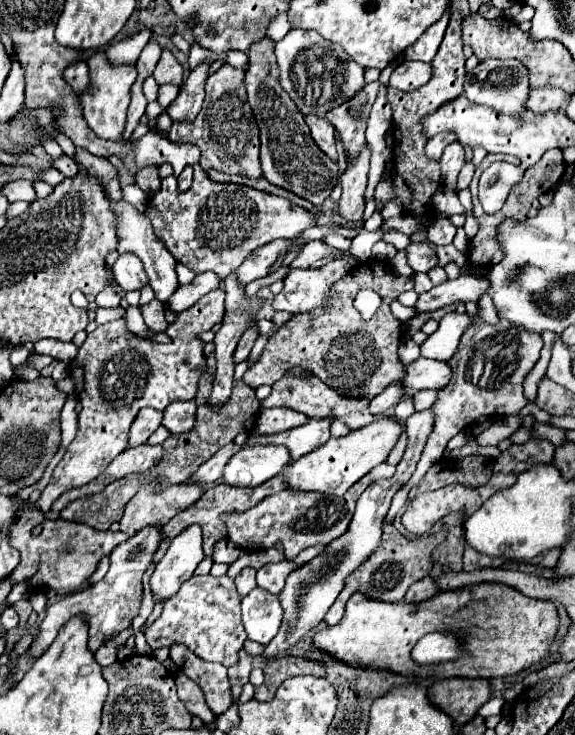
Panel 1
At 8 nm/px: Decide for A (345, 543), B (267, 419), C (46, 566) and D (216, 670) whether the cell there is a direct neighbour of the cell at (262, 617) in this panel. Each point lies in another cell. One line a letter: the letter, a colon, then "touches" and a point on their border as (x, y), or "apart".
A: touches (280, 622)
B: apart
C: apart
D: apart

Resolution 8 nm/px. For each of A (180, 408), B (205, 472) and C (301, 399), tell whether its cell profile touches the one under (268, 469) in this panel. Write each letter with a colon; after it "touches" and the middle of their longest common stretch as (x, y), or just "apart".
A: apart
B: touches (229, 459)
C: apart

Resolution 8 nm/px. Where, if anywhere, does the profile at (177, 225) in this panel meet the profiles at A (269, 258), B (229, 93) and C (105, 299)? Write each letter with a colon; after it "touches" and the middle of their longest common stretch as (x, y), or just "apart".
A: touches (258, 248)
B: touches (202, 168)
C: apart

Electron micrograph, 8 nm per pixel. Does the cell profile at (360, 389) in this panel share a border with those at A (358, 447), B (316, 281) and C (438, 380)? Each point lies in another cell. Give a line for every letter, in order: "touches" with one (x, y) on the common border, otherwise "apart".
A: apart
B: touches (328, 294)
C: touches (404, 371)

